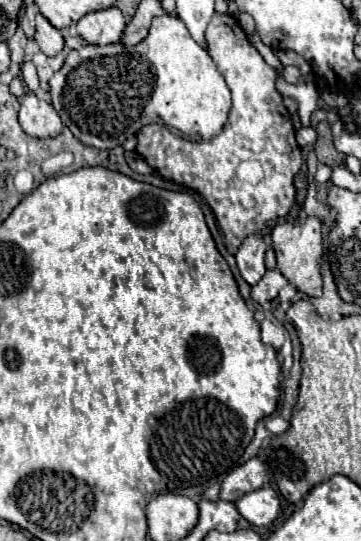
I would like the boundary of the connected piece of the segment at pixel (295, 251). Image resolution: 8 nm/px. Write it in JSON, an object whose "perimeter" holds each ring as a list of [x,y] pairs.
{"perimeter":[[[301,216],[295,222],[281,222],[271,230],[273,250],[277,254],[277,270],[303,294],[319,296],[321,294],[321,272],[319,258],[323,256],[323,238],[321,238],[321,220]]]}

